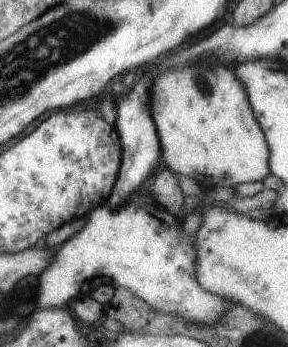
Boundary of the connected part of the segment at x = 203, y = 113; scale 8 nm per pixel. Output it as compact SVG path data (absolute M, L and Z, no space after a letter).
M202 64L185 66L177 70L166 70L152 80L148 105L164 155L165 168L175 174L193 178L202 191L214 186L233 188L242 182L261 181L270 173L268 167L268 146L255 120L247 93L241 81L234 75L234 66Z

